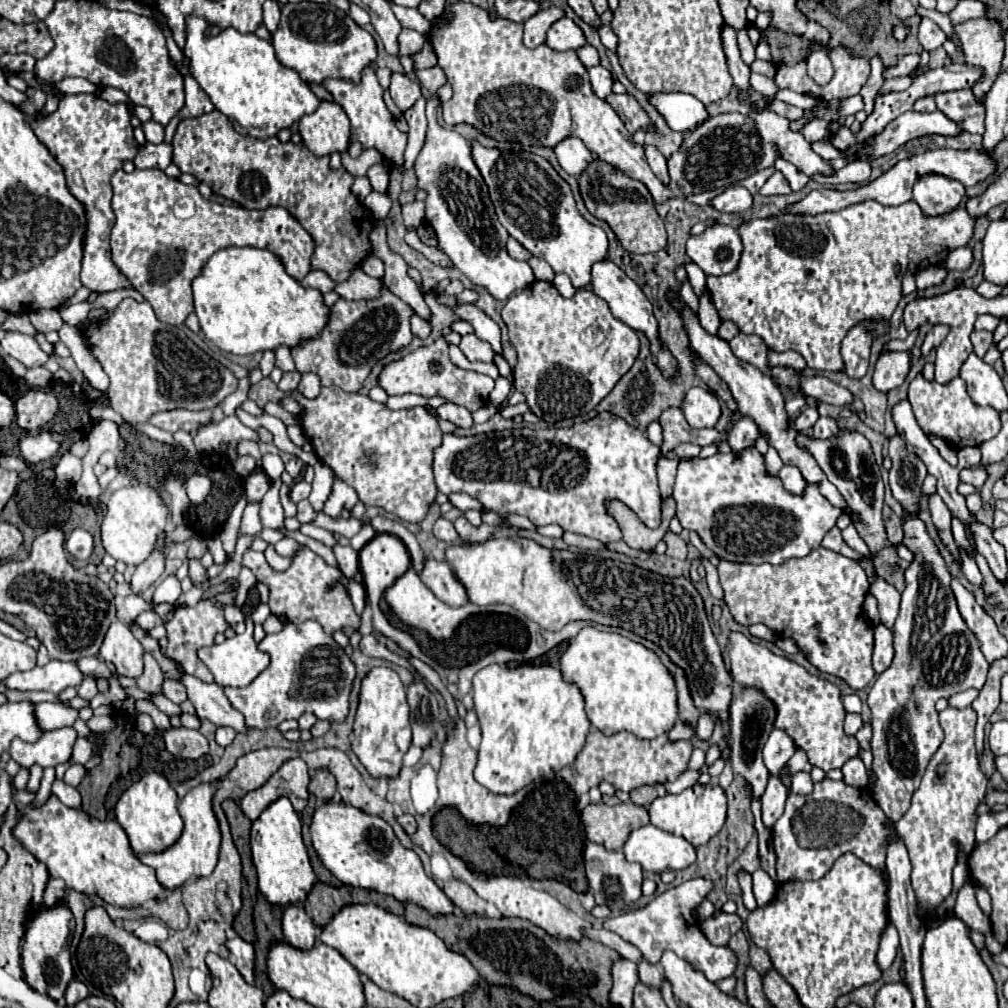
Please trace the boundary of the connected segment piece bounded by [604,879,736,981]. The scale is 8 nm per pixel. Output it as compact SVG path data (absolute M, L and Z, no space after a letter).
M690 879L678 887L668 889L660 897L652 899L644 909L624 913L614 919L604 921L604 929L618 933L622 939L636 945L648 963L656 965L664 951L674 951L678 957L688 961L694 969L700 969L708 981L718 981L730 977L736 969L736 955L728 947L712 945L698 927L698 919L694 917L696 905L706 899L706 893L712 889L708 879Z

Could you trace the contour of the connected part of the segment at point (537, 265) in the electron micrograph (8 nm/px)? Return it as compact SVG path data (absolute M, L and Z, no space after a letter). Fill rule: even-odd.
M532 257L528 263L530 263L536 279L548 281L548 283L554 279L554 271L552 271L552 267L550 267L546 261L542 261L542 259L538 259L538 257Z

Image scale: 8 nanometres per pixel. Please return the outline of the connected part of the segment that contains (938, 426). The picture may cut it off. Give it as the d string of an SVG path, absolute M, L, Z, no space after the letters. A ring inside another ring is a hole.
M920 373L912 379L912 383L908 387L908 401L912 403L918 425L924 429L924 433L946 439L946 443L954 449L978 447L984 441L998 435L998 431L1000 431L1000 413L994 411L992 407L978 407L968 397L966 383L962 383L960 377L942 385L936 381L926 381Z

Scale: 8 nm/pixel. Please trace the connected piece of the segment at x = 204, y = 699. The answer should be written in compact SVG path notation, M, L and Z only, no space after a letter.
M184 675L182 683L188 689L188 699L196 707L200 719L212 721L216 727L232 727L236 733L246 733L246 721L224 695L224 689L216 683L202 683L192 675Z

